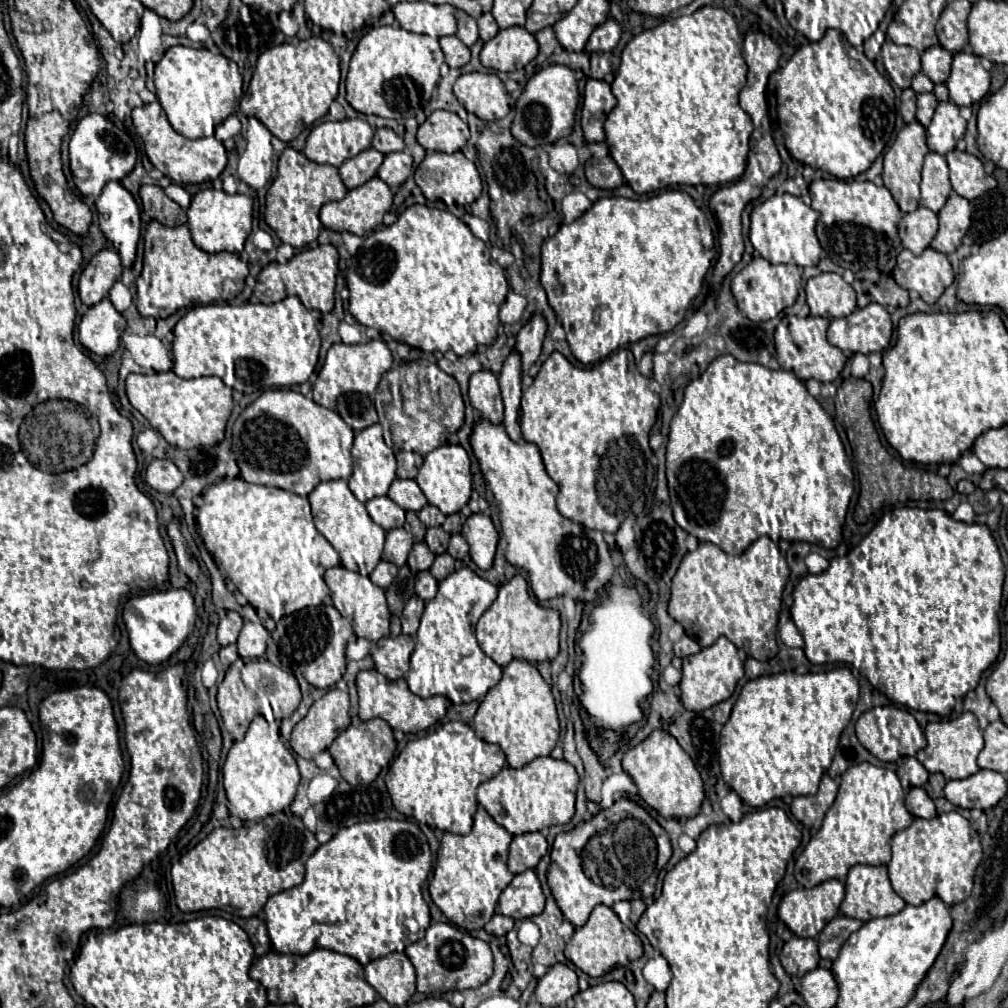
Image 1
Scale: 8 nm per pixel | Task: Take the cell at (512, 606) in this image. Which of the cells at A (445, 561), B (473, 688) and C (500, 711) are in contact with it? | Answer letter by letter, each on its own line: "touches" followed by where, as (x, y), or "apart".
A: apart
B: touches (475, 633)
C: touches (518, 658)

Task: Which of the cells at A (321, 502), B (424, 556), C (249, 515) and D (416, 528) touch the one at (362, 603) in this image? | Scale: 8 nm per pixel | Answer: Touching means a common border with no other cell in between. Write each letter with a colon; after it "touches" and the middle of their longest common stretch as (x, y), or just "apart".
A: touches (353, 570)
B: apart
C: touches (325, 581)
D: apart

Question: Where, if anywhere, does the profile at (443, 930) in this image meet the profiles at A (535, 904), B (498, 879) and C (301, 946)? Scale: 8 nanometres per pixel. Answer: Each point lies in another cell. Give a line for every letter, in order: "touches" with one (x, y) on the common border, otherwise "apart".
A: apart
B: touches (457, 926)
C: touches (418, 939)

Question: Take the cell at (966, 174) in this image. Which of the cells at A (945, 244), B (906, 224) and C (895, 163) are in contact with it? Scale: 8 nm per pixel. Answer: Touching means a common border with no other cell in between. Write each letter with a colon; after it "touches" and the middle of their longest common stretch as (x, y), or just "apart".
A: touches (961, 195)
B: apart
C: apart

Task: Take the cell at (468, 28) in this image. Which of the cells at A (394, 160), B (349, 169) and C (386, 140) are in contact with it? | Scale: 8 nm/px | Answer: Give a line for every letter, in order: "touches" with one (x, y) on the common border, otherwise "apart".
A: apart
B: apart
C: apart

